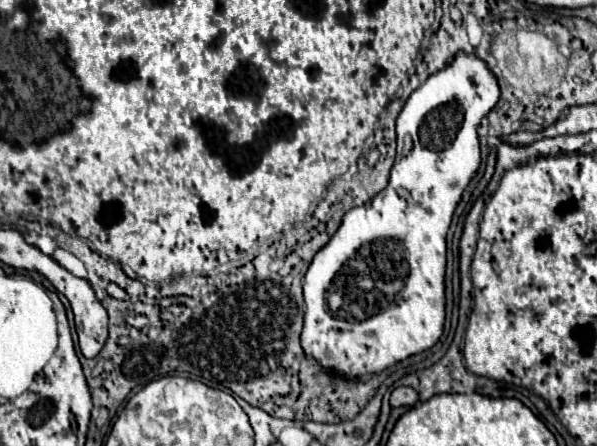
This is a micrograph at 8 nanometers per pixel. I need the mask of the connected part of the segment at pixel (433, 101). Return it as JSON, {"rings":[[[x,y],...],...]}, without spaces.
{"rings":[[[457,53],[451,65],[447,65],[445,69],[431,75],[407,99],[403,111],[397,117],[397,157],[395,157],[395,165],[391,169],[389,185],[379,195],[375,195],[371,201],[367,201],[365,205],[353,207],[345,213],[341,227],[329,239],[329,243],[317,251],[317,255],[313,257],[313,261],[305,273],[305,279],[303,279],[303,295],[305,295],[307,309],[305,309],[305,323],[303,323],[303,331],[301,331],[301,347],[303,347],[305,355],[313,357],[319,363],[319,367],[323,369],[323,373],[327,373],[329,377],[343,377],[347,381],[355,381],[363,375],[375,375],[375,373],[381,373],[383,369],[387,369],[387,367],[391,367],[411,355],[417,355],[425,349],[431,349],[439,341],[439,337],[443,333],[443,321],[445,321],[445,283],[443,283],[445,281],[445,253],[447,253],[445,235],[451,225],[451,217],[453,217],[453,211],[461,199],[463,189],[467,187],[467,183],[471,181],[471,177],[479,169],[481,157],[479,157],[477,127],[479,127],[481,119],[495,107],[497,101],[499,101],[497,79],[485,67],[485,63],[481,63],[481,59],[465,55],[465,53]]]}

